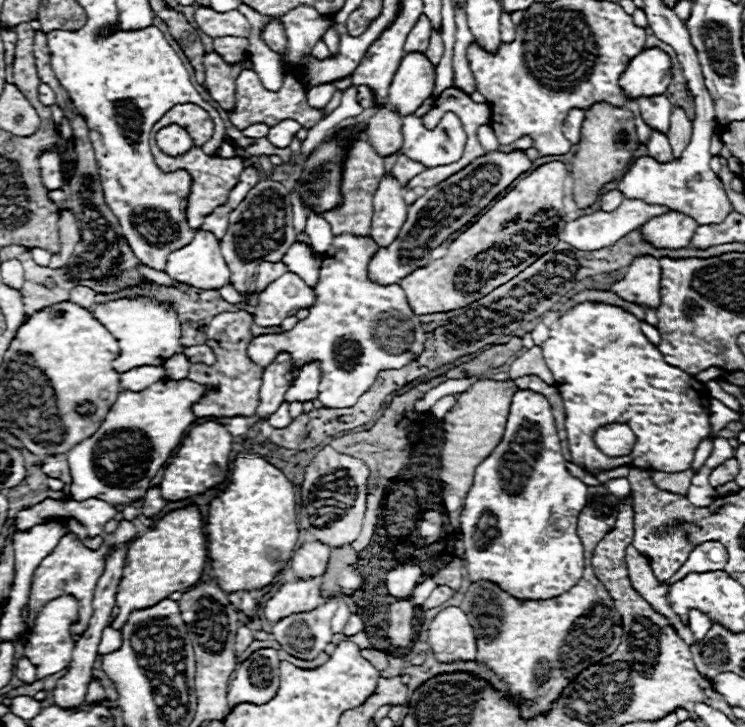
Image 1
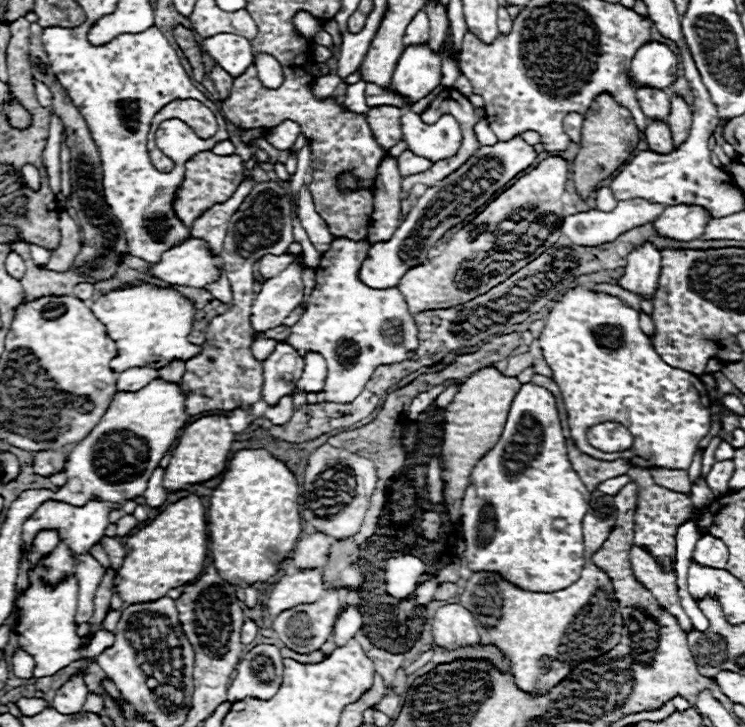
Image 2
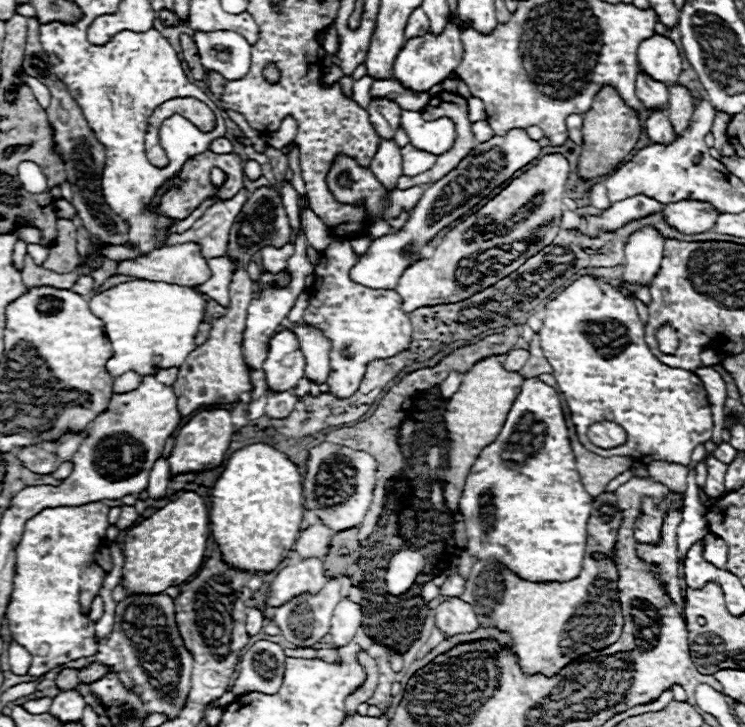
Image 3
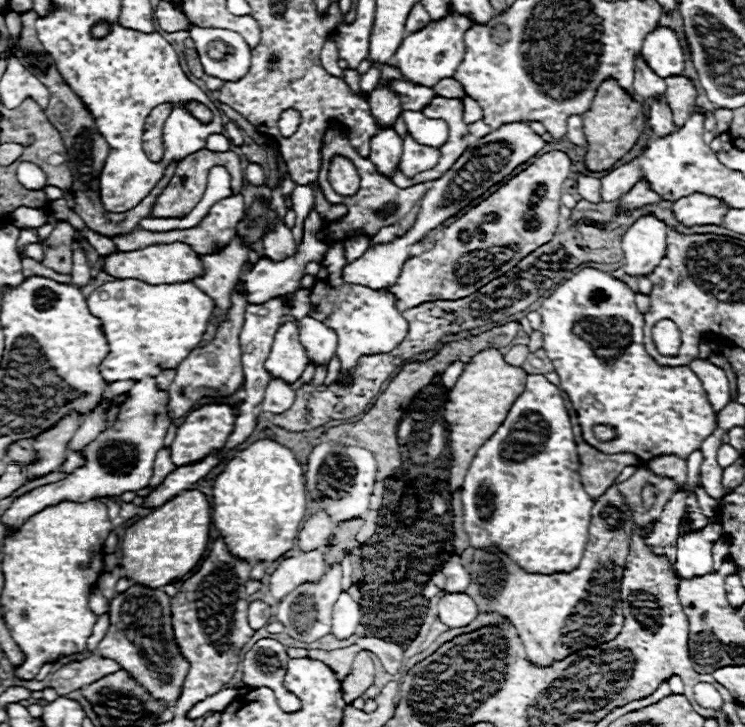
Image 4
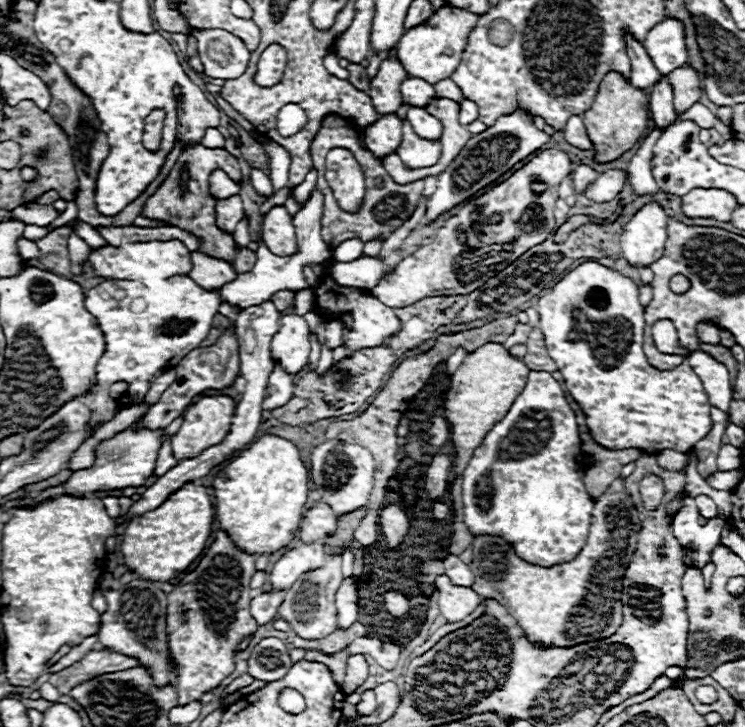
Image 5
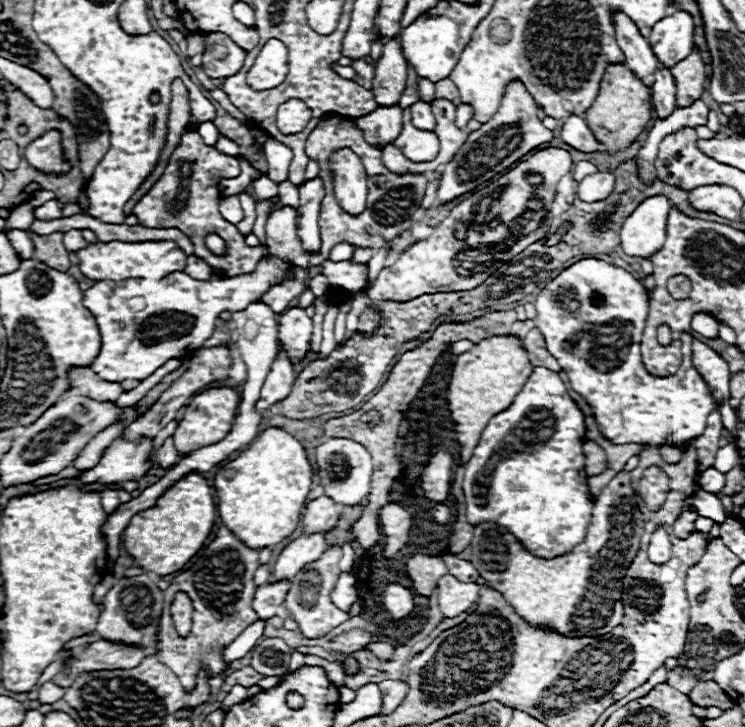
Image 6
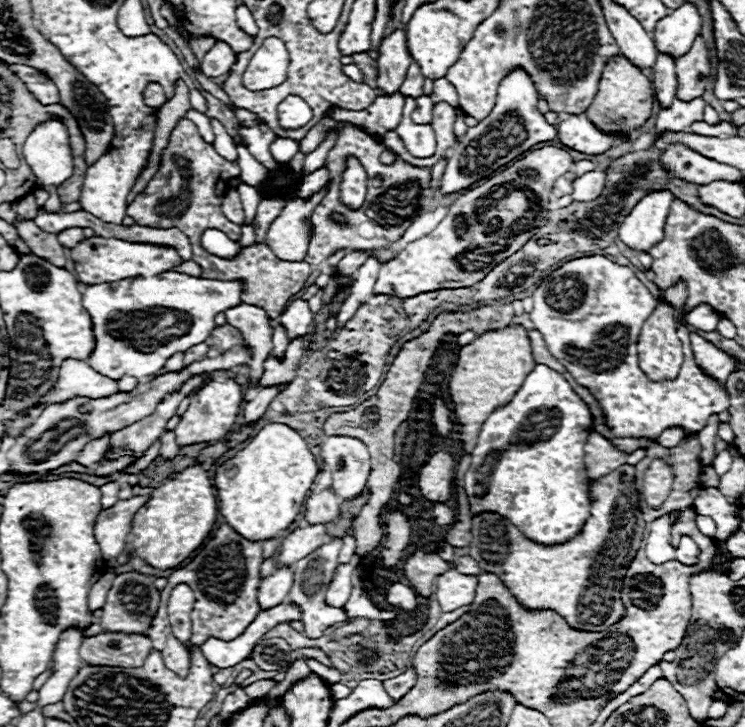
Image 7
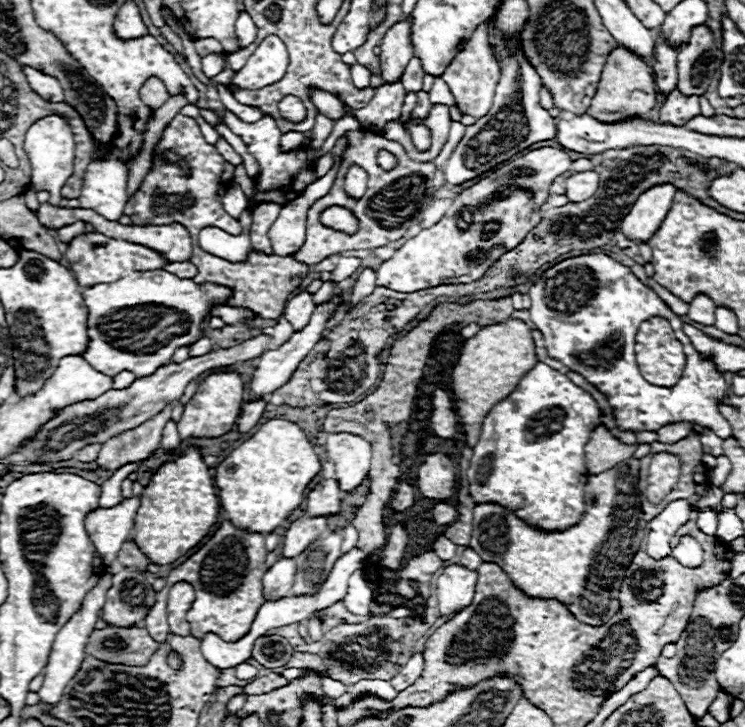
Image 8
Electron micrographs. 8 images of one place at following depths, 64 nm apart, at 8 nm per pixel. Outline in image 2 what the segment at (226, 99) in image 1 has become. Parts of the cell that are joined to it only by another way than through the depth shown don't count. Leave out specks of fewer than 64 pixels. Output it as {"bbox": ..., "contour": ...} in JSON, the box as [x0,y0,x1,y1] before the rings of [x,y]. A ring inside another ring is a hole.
{"bbox":[210,64,234,102],"contour":[[[214,64],[214,66],[212,66],[210,78],[212,78],[212,84],[214,84],[214,88],[216,88],[216,92],[218,92],[220,100],[224,102],[226,98],[230,98],[230,86],[232,86],[234,78],[232,78],[226,70],[222,70],[218,64]]]}

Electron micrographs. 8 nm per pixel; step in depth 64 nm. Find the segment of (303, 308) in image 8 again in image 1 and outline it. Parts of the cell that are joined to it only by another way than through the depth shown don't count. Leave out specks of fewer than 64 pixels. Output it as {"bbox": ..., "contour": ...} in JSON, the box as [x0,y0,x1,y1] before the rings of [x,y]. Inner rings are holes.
{"bbox":[256,354,298,422],"contour":[[[280,354],[272,366],[264,370],[264,380],[260,386],[260,402],[256,408],[258,420],[268,422],[268,418],[278,410],[284,400],[286,390],[292,386],[298,372],[290,368],[288,354]]]}

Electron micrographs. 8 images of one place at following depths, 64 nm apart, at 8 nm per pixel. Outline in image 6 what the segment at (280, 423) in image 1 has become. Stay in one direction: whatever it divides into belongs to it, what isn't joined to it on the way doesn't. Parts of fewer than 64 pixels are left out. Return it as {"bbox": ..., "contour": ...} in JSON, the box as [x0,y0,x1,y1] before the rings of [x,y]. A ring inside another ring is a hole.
{"bbox":[256,350,296,412],"contour":[[[280,350],[274,364],[272,364],[272,370],[270,370],[270,374],[266,378],[266,384],[262,388],[262,396],[256,402],[256,410],[262,412],[266,408],[270,408],[272,404],[276,404],[278,400],[286,398],[290,394],[290,390],[292,390],[292,382],[296,378],[294,374],[296,372],[294,372],[292,364],[288,362],[286,352]]]}

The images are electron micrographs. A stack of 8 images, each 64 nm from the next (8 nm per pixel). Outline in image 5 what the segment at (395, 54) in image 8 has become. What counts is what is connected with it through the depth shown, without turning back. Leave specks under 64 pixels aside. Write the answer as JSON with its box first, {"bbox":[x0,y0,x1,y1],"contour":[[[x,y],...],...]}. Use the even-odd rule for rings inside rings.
{"bbox":[370,54,408,114],"contour":[[[390,54],[382,64],[376,74],[376,78],[370,84],[370,98],[374,102],[376,112],[382,114],[396,114],[398,108],[402,106],[402,94],[400,94],[400,84],[408,78],[404,66]]]}

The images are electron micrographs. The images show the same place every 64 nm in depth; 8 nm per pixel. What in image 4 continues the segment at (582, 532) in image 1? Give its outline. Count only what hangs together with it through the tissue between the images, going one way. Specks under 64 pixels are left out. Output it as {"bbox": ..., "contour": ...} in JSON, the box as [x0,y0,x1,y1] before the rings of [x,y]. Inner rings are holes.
{"bbox":[466,484,634,666],"contour":[[[614,484],[594,502],[588,544],[580,560],[580,566],[572,574],[552,574],[552,576],[526,574],[514,562],[510,562],[504,554],[494,556],[496,550],[490,550],[490,552],[476,550],[474,562],[470,566],[470,586],[466,588],[466,594],[474,598],[480,612],[494,612],[510,620],[530,660],[538,666],[550,666],[552,662],[562,660],[582,648],[610,642],[620,634],[622,620],[624,620],[622,602],[620,602],[620,580],[622,580],[622,570],[624,570],[624,562],[628,556],[628,536],[632,528],[634,528],[632,514],[620,500],[618,486]]]}

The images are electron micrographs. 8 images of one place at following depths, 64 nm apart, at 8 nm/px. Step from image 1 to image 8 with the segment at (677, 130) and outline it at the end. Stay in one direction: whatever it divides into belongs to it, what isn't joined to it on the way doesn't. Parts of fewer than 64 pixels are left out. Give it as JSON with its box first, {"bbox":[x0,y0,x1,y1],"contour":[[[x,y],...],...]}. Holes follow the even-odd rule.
{"bbox":[678,24,724,96],"contour":[[[704,24],[696,26],[692,30],[690,42],[686,46],[682,46],[678,52],[678,90],[686,96],[702,96],[706,92],[706,88],[710,86],[714,74],[718,72],[722,60],[724,60],[724,54],[722,54],[720,42],[716,42],[712,38],[712,34],[708,32],[708,28]]]}

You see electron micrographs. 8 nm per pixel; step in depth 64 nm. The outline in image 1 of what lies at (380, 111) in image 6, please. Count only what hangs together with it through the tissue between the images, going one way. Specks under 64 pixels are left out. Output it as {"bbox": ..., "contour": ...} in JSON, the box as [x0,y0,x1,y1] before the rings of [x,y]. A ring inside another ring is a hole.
{"bbox":[370,176,408,246],"contour":[[[384,176],[374,194],[374,216],[370,230],[370,236],[378,246],[390,246],[394,242],[406,220],[406,212],[408,206],[404,202],[404,190],[398,180]]]}

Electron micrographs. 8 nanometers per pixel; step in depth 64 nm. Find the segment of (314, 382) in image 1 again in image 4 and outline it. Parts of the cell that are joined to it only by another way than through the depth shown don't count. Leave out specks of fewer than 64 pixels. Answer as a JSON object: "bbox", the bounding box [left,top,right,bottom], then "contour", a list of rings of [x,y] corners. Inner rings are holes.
{"bbox":[298,318,336,366],"contour":[[[302,318],[298,322],[300,330],[300,342],[306,346],[308,360],[314,362],[314,366],[328,364],[334,350],[336,350],[336,332],[326,328],[322,322],[316,322],[314,318]]]}

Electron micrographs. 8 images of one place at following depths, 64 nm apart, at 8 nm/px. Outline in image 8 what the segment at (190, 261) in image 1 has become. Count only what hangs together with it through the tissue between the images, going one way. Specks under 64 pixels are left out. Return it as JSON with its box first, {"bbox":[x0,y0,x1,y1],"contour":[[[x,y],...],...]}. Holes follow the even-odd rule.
{"bbox":[64,232,170,286],"contour":[[[100,232],[82,234],[82,236],[74,238],[68,244],[68,250],[66,250],[64,256],[70,262],[74,278],[78,280],[80,286],[94,286],[94,284],[102,284],[102,282],[114,282],[114,280],[130,274],[130,272],[158,270],[158,268],[162,268],[164,264],[170,262],[170,260],[166,260],[164,254],[158,254],[156,250],[150,250],[148,246],[108,238],[108,236],[100,234]]]}

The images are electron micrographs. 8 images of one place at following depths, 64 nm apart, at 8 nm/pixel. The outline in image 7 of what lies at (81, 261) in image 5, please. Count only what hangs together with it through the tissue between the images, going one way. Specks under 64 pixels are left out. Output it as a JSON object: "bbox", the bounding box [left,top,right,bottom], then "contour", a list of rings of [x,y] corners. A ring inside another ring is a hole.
{"bbox":[58,228,84,248],"contour":[[[68,228],[68,230],[60,232],[58,238],[60,238],[62,246],[66,246],[66,248],[74,248],[78,242],[84,240],[84,234],[82,234],[82,228]]]}

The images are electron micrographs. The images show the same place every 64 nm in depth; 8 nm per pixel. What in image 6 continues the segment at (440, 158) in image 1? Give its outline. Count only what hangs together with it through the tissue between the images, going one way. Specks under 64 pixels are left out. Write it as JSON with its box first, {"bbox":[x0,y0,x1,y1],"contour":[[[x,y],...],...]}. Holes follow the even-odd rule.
{"bbox":[410,102,436,132],"contour":[[[416,102],[412,104],[410,110],[412,110],[414,126],[418,126],[420,130],[430,130],[430,132],[436,130],[436,118],[430,110],[430,102]]]}

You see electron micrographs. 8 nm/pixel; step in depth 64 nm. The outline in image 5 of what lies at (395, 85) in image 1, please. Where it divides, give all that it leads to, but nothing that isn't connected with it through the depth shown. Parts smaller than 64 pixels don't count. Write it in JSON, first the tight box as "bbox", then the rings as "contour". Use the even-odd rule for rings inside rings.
{"bbox":[394,6,478,84],"contour":[[[444,6],[442,10],[432,14],[432,18],[428,22],[420,24],[412,30],[406,30],[404,36],[400,38],[394,54],[402,62],[408,76],[422,78],[428,84],[436,84],[444,78],[450,78],[452,72],[458,68],[458,64],[462,60],[462,52],[466,48],[468,32],[476,26],[476,22],[478,22],[478,16],[468,10],[462,10],[456,6]]]}

